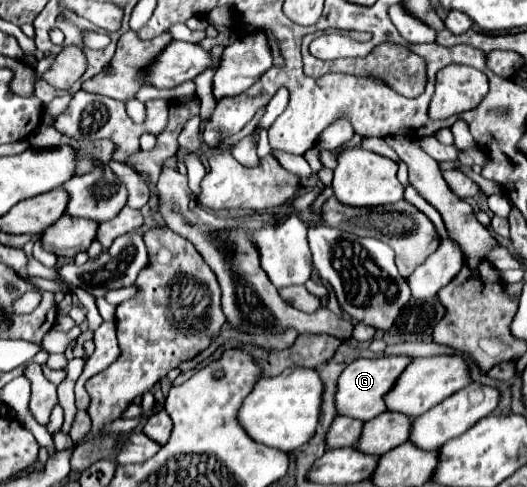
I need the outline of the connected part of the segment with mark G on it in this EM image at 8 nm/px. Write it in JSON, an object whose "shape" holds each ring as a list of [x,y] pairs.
{"shape":[[[381,355],[375,359],[357,359],[351,365],[347,365],[347,369],[339,377],[337,395],[335,395],[339,415],[369,421],[381,415],[383,411],[387,411],[385,395],[387,391],[391,391],[391,387],[395,387],[395,381],[411,361],[413,357],[407,357],[407,355]]]}

